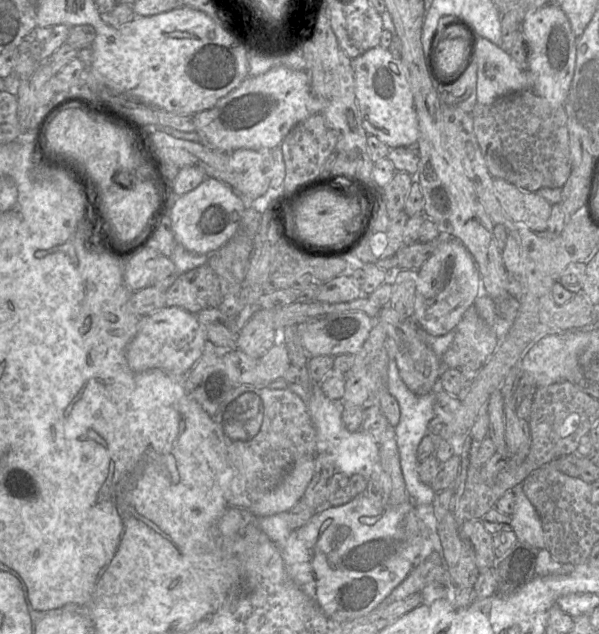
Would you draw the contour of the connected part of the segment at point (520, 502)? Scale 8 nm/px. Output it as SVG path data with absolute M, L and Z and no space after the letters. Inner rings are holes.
M521 485L513 490L515 506L511 515L511 527L518 541L538 549L546 548L545 534L539 513L527 498Z

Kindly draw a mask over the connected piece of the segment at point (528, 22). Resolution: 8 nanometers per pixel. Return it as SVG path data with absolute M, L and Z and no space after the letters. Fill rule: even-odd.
M554 3L540 7L521 22L528 50L528 69L535 79L535 92L553 108L564 107L576 63L576 37L565 13Z

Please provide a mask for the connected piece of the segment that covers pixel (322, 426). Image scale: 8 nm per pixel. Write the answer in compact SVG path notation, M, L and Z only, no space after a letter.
M279 378L268 385L259 386L267 386L270 389L287 389L303 400L316 430L316 453L330 454L333 458L336 472L341 472L348 477L353 474L361 474L368 480L378 468L380 445L363 430L357 432L348 431L342 421L342 401L329 399L320 389L319 384L312 389L307 389L300 383L287 383L283 378Z

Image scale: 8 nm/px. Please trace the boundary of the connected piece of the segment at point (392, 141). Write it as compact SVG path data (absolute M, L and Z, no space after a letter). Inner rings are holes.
M379 45L352 60L355 97L362 126L367 134L376 136L390 149L415 146L419 137L418 119L407 69L401 59Z

